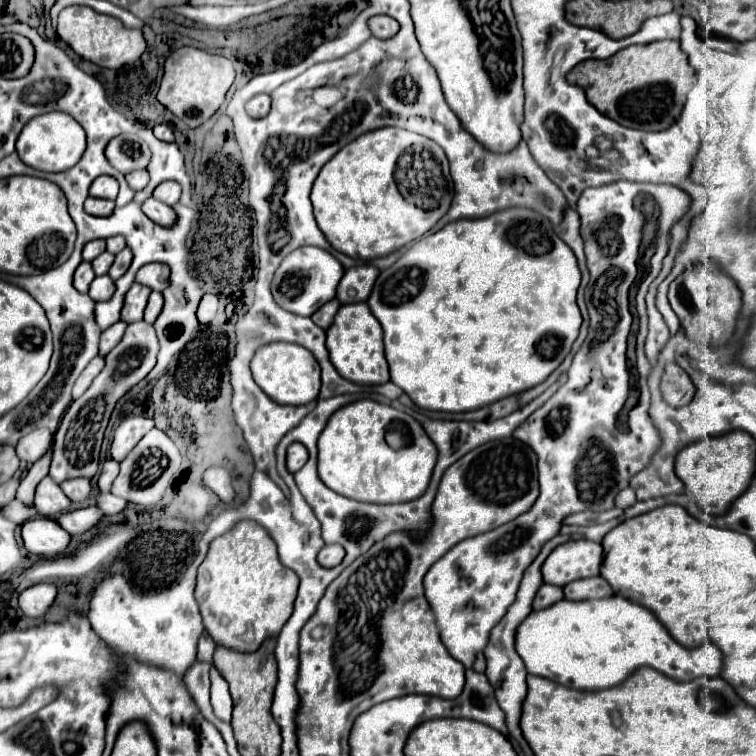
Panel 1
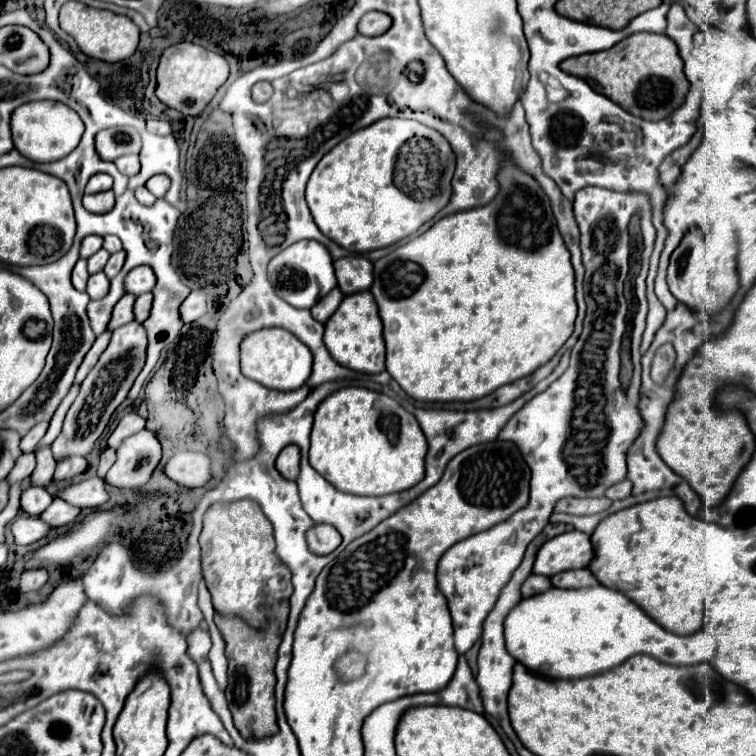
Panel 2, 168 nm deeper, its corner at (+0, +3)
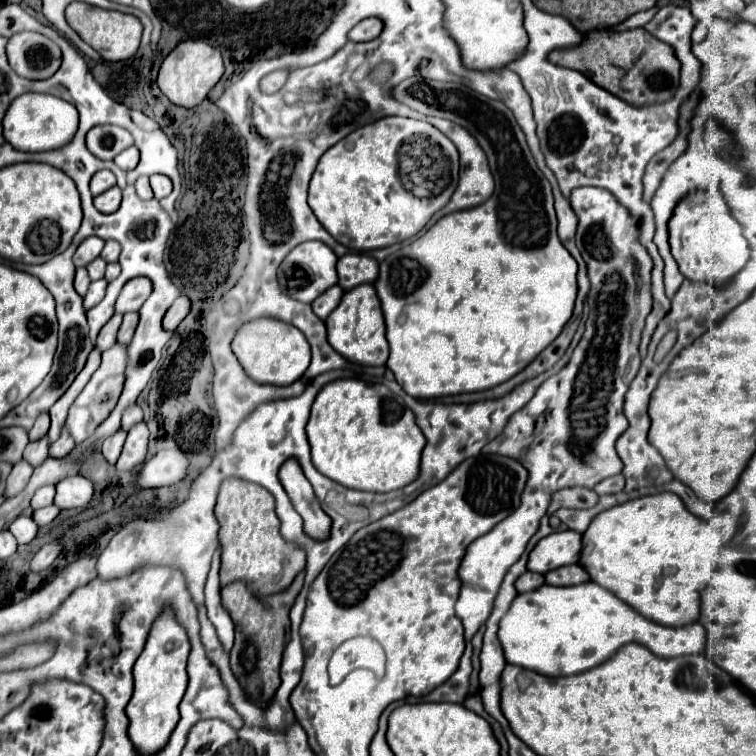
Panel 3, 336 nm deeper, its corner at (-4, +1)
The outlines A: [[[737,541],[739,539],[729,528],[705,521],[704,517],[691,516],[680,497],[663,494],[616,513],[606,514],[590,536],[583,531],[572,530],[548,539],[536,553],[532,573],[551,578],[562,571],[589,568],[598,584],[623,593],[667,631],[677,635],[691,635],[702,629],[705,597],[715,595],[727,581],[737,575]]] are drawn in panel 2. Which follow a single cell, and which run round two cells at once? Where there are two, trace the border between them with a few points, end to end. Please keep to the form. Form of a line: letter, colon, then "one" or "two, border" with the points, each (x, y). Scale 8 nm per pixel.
A: two, border (590, 536), (593, 554), (588, 562), (588, 567)

